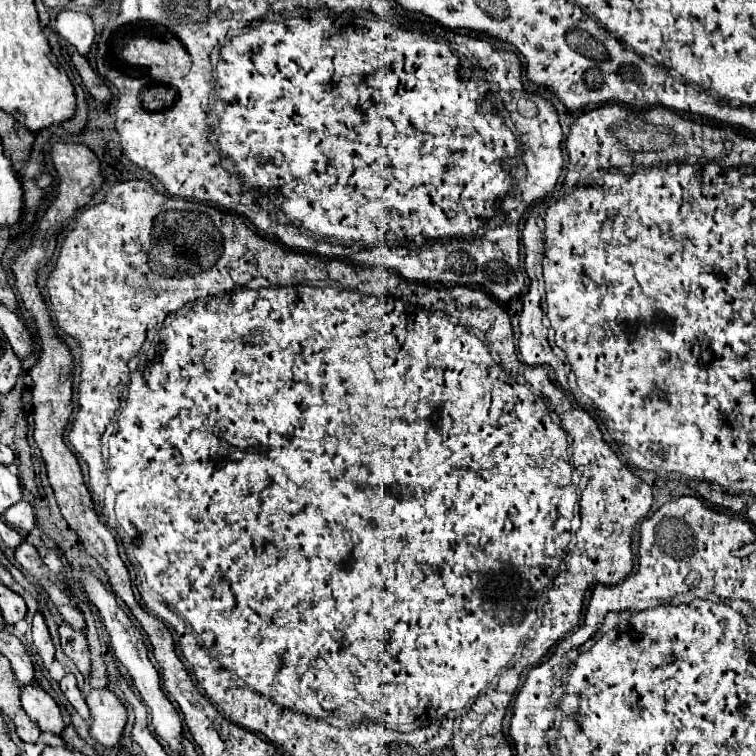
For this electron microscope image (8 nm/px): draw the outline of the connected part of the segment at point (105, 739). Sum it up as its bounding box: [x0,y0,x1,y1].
[86,690,128,748]

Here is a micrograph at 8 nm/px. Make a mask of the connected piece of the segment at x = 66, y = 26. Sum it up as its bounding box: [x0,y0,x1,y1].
[54,10,94,54]

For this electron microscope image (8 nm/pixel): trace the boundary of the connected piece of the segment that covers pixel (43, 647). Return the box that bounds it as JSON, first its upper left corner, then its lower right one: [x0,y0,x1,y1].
[32,612,54,668]

